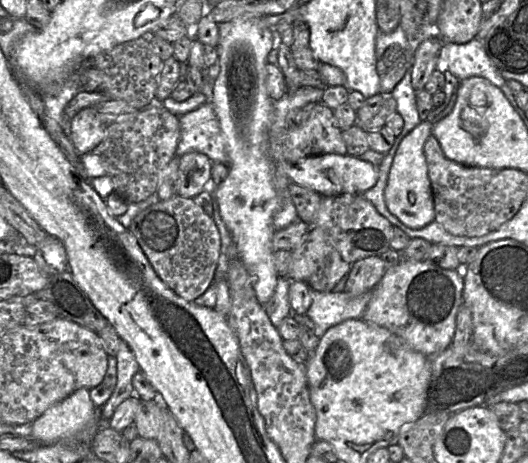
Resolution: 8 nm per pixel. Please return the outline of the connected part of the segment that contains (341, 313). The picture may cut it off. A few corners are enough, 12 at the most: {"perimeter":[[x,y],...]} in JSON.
{"perimeter":[[349,272],[332,292],[311,289],[306,315],[319,338],[332,326],[361,319],[372,291],[342,291]]}

